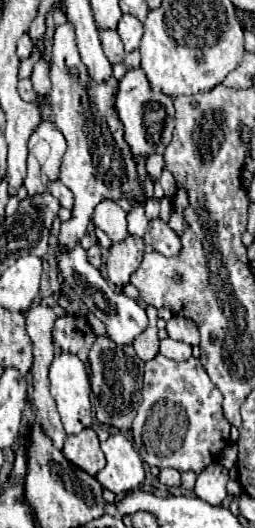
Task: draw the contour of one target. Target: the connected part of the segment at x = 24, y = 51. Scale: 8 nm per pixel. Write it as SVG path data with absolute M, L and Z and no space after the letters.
M23 34L23 36L21 36L21 40L19 40L19 44L17 44L17 56L19 56L21 60L25 60L25 58L29 58L29 56L31 56L31 50L33 50L31 38L29 38L27 34Z

